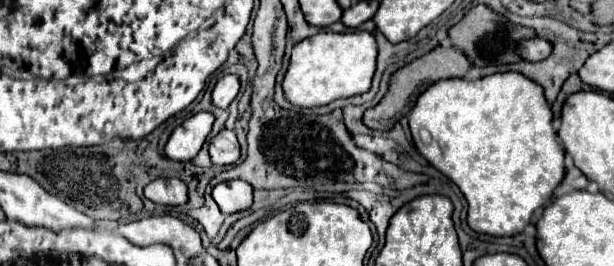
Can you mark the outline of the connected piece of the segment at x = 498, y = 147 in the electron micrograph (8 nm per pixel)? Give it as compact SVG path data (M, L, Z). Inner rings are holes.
M514 71L494 73L494 75L488 75L488 77L482 77L482 79L474 79L474 81L464 81L464 79L436 81L418 97L416 105L412 107L412 111L408 115L408 121L410 121L410 133L412 133L412 139L414 139L414 145L416 145L418 153L432 167L436 167L440 173L444 173L452 183L456 183L458 189L462 191L462 195L466 197L466 201L468 201L468 225L470 225L470 229L474 229L478 233L488 233L488 235L516 235L516 233L520 233L530 223L532 213L546 205L546 201L552 197L554 189L558 187L558 183L564 179L564 149L556 141L556 133L550 125L552 123L550 105L542 97L542 89L538 89L538 85L534 85L534 81L522 77L520 73L514 73ZM420 129L426 129L430 133L430 143L422 143Z

